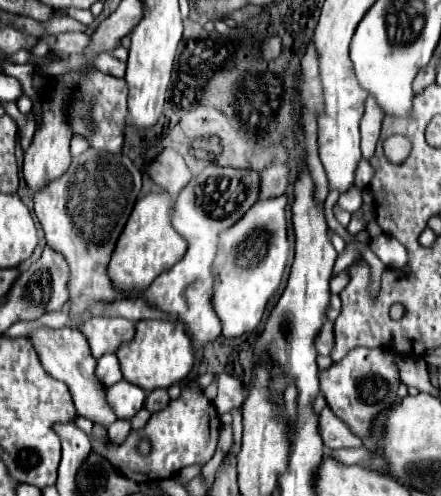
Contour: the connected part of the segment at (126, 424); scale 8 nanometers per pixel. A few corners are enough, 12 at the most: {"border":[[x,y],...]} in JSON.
{"border":[[117,419],[107,429],[109,439],[121,443],[131,431],[129,419]]}

